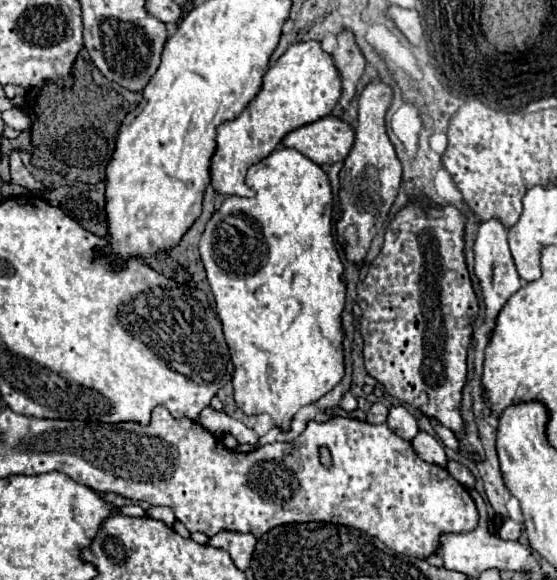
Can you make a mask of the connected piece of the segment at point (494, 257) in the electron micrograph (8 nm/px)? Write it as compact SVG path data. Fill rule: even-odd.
M487 220L479 226L473 254L475 254L475 276L479 280L479 288L485 304L485 336L491 338L491 332L495 332L495 322L501 308L521 288L521 278L515 270L515 262L507 246L507 230L501 226L501 222Z

